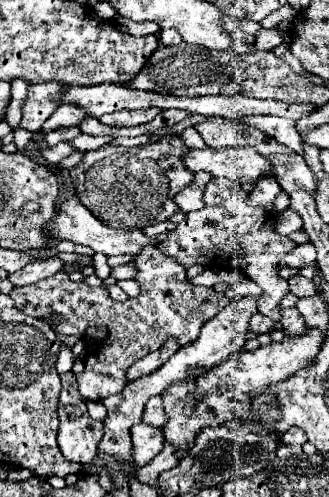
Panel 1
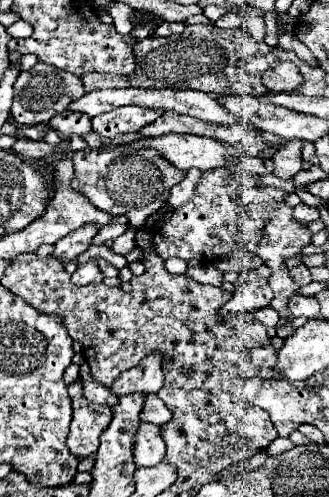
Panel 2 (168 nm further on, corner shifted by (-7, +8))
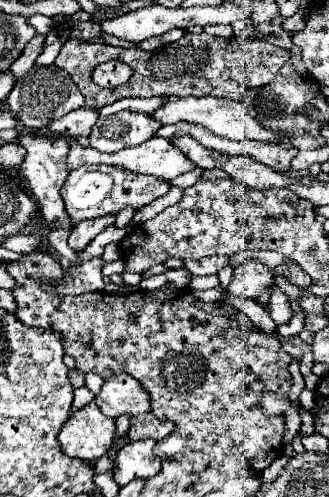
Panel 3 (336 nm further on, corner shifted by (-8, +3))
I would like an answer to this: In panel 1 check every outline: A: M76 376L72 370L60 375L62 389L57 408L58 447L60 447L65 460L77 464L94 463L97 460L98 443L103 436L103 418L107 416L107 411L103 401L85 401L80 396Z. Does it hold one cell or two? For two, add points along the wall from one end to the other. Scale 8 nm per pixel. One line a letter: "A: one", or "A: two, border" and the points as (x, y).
A: two, border (86, 401), (85, 406), (88, 414), (92, 418), (98, 418), (102, 421)

